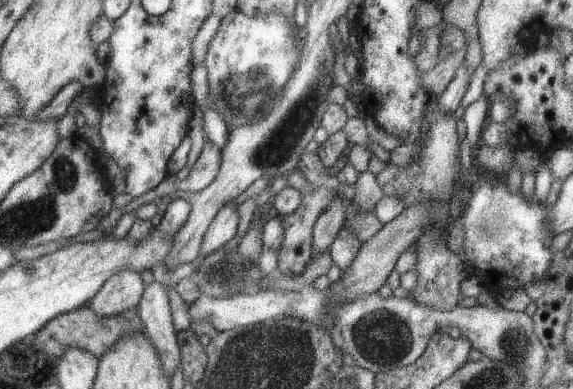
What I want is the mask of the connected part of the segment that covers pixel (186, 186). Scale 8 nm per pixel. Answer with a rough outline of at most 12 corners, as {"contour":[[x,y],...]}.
{"contour":[[205,136],[205,144],[182,180],[160,182],[147,191],[153,202],[159,194],[202,190],[215,178],[220,150]]}

